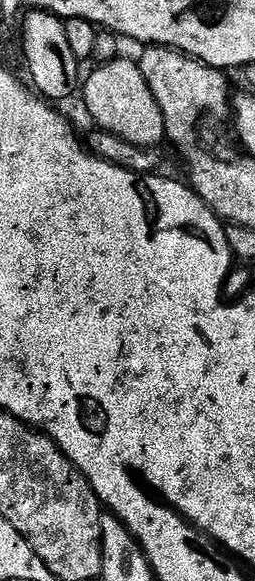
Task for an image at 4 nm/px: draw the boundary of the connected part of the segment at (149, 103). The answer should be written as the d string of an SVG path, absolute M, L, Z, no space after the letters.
M118 59L98 64L96 67L98 69L86 81L85 78L83 81L85 109L89 112L90 119L94 121L92 124L111 135L119 135L119 139L127 139L127 143L135 143L144 149L160 146L162 144L160 141L166 140L163 111L159 111L159 103L155 99L155 95L151 95L151 87L147 87L147 79L143 79L140 64L136 60Z

